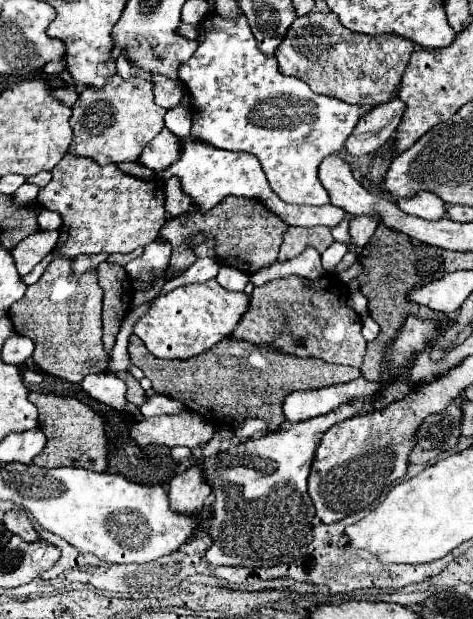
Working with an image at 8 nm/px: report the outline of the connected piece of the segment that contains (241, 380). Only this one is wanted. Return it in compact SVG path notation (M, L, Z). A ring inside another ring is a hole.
M137 335L129 337L129 355L135 367L139 367L145 377L153 383L153 389L161 395L183 401L187 409L205 415L215 427L235 427L247 417L259 417L267 421L269 431L275 431L285 419L283 399L297 389L321 389L337 383L347 383L359 377L359 369L347 365L325 363L323 359L301 359L293 355L283 355L273 349L255 347L247 341L221 339L209 351L183 359L165 361L149 355Z

